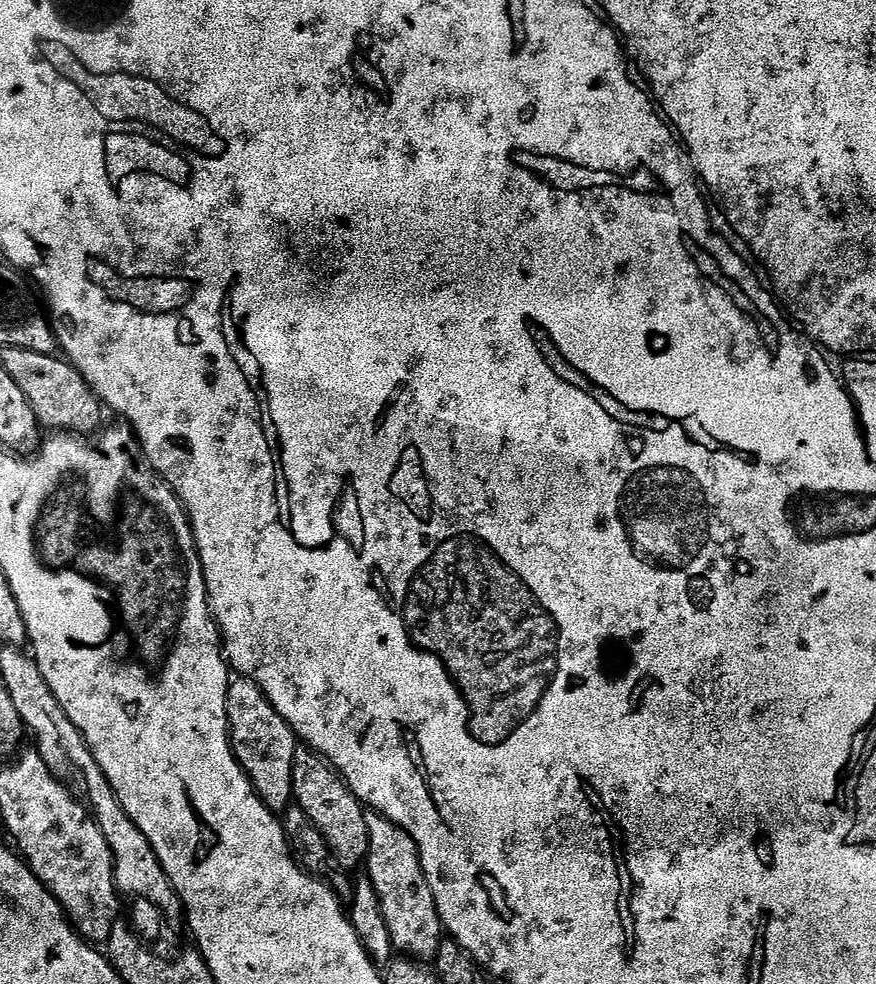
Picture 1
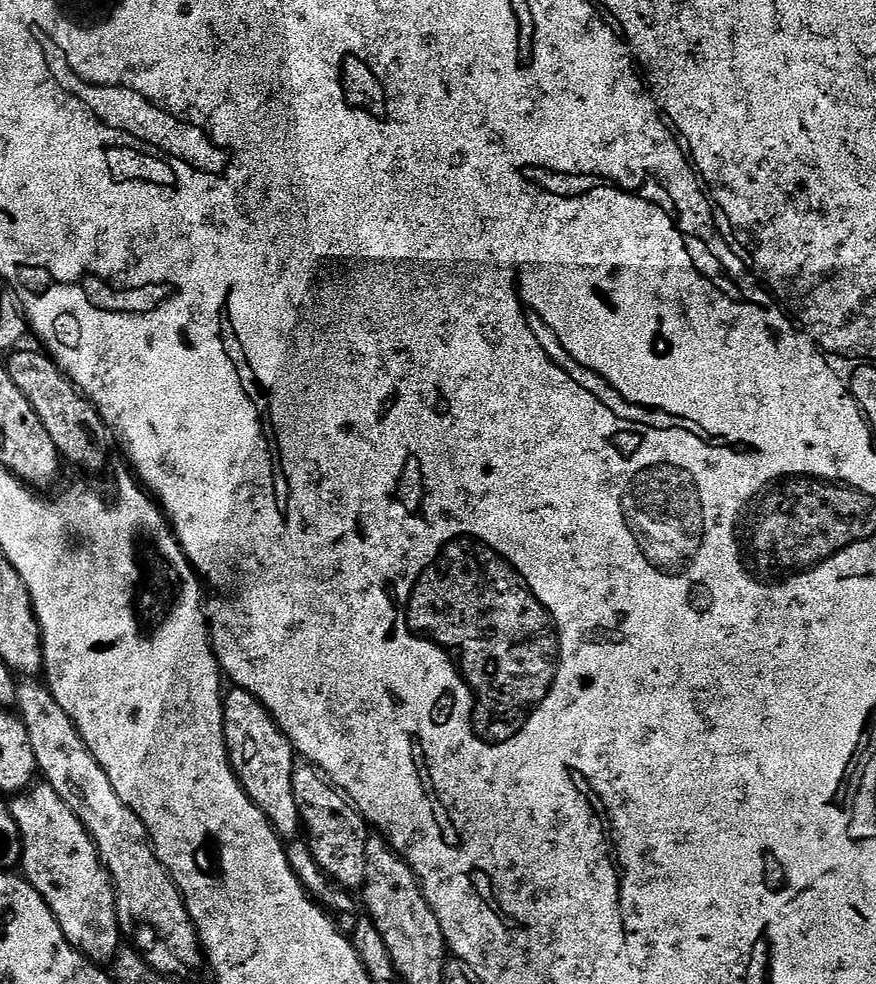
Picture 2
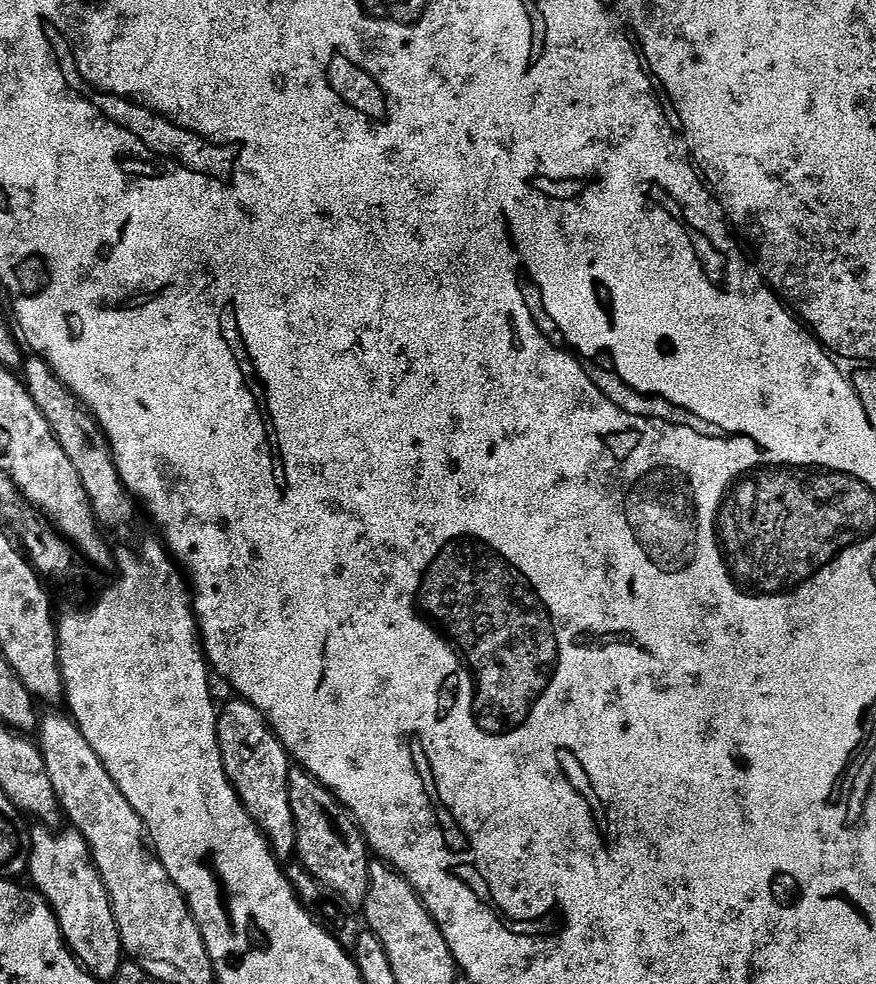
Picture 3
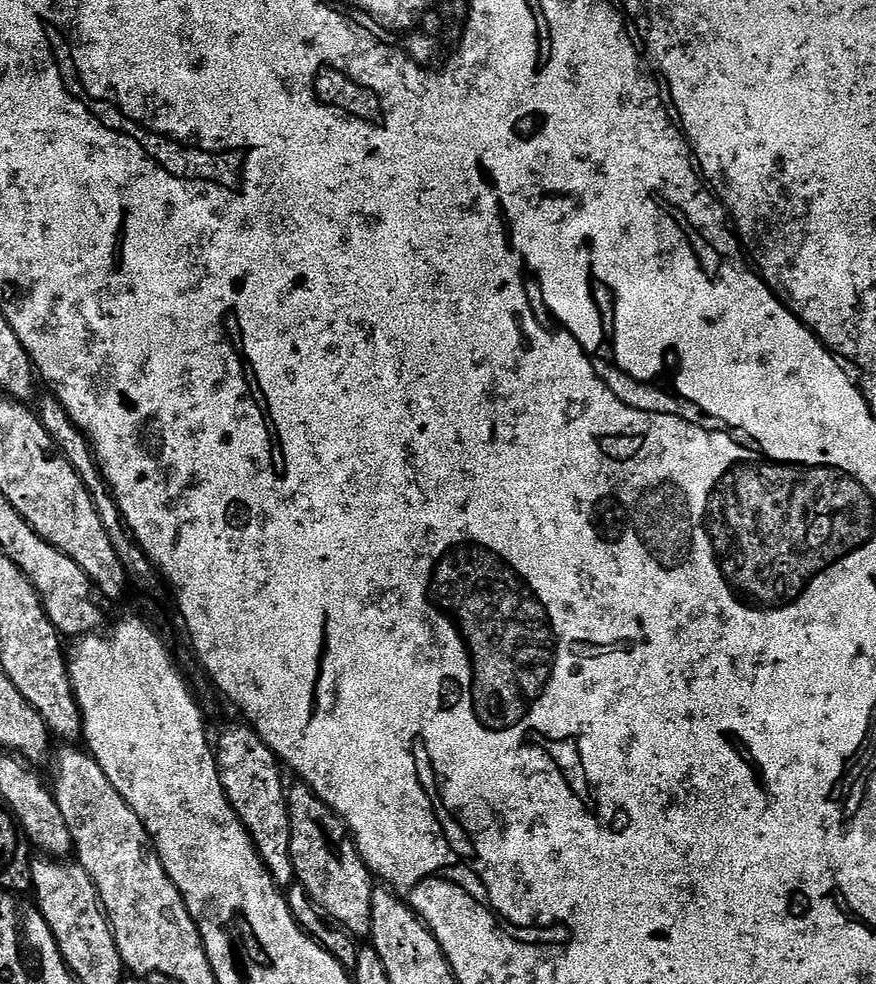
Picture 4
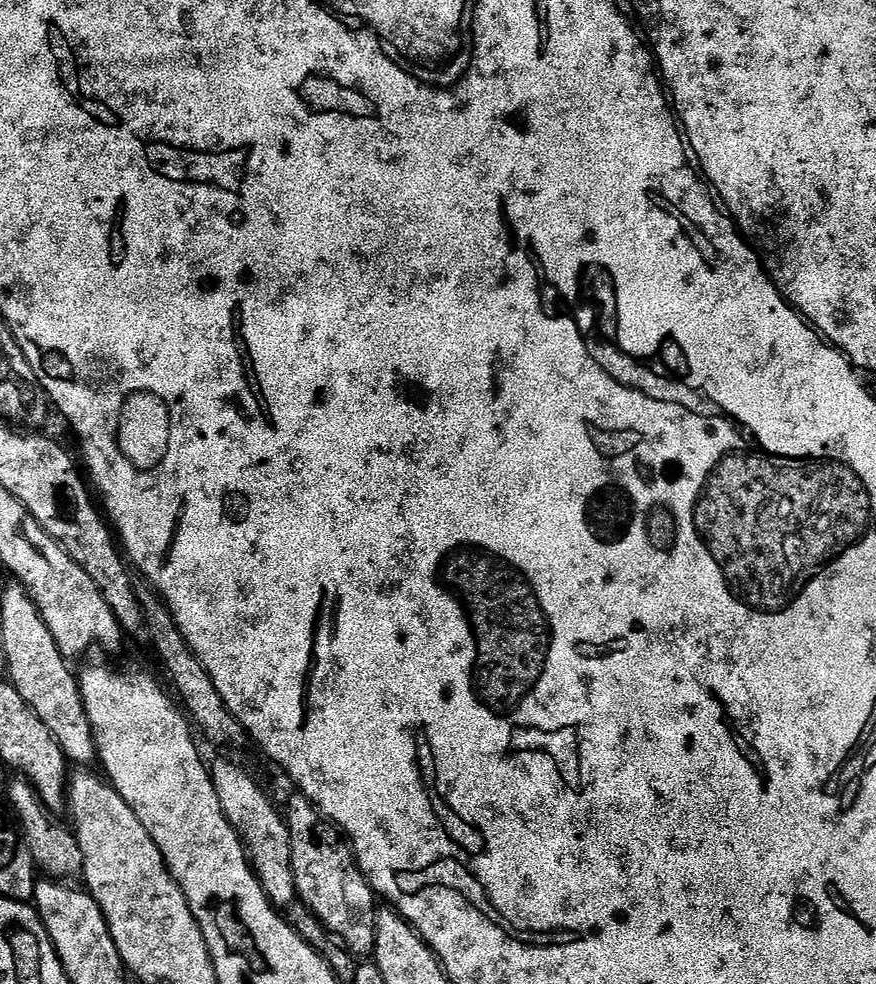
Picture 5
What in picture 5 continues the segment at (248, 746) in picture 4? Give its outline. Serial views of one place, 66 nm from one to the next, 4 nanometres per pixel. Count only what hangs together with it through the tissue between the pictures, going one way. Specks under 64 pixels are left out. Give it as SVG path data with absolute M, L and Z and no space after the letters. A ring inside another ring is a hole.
M224 754L221 760L211 761L210 771L214 790L218 794L218 802L222 802L222 810L234 826L238 838L244 844L248 854L248 863L252 865L262 890L268 901L277 910L284 910L287 904L296 904L298 897L294 886L294 862L290 858L290 830L287 819L276 809L268 792L248 773L244 764L231 760L231 755Z

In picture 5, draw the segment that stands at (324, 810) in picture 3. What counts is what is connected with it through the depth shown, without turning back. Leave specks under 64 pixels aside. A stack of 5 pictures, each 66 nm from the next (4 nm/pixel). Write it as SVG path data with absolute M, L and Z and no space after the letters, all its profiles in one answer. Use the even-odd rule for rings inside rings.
M293 794L289 798L286 819L290 830L290 858L294 862L294 886L299 903L304 903L303 907L313 912L322 922L322 926L333 932L352 951L353 956L371 957L376 950L378 897L364 876L364 871L357 864L348 837L332 821L327 820L307 798L299 794Z

